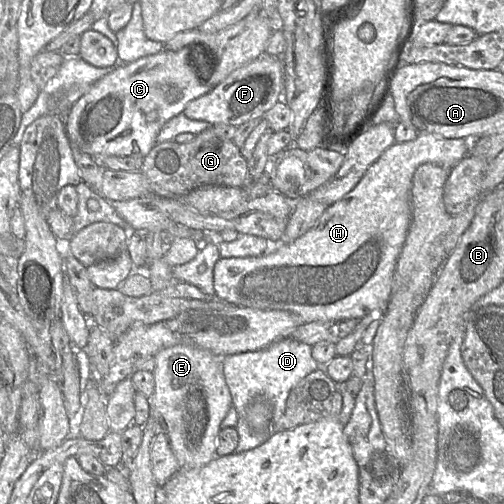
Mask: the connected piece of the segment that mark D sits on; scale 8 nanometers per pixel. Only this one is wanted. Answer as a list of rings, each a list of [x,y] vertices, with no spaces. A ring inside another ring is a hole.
[[[284,338],[257,351],[249,351],[222,357],[225,381],[229,388],[232,404],[238,415],[237,432],[238,445],[234,453],[241,453],[254,449],[263,444],[272,433],[281,431],[280,423],[284,415],[287,397],[290,390],[311,372],[321,369],[326,372],[326,366],[321,366],[311,355],[312,346],[299,342],[293,338]],[[255,396],[265,396],[273,405],[271,431],[265,434],[254,433],[246,419],[246,406]]]

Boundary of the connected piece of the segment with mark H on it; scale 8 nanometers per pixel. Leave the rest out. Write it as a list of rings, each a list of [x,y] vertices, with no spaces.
[[[418,133],[416,139],[408,142],[394,142],[381,156],[366,170],[365,174],[357,185],[344,195],[341,199],[333,203],[323,212],[315,225],[304,235],[292,242],[272,243],[272,248],[260,256],[245,258],[222,258],[216,262],[213,270],[214,294],[219,298],[238,307],[253,308],[260,310],[283,310],[297,315],[303,323],[316,321],[334,321],[343,319],[361,319],[368,314],[381,314],[386,311],[388,302],[392,294],[393,276],[398,257],[407,237],[408,229],[412,219],[411,187],[412,178],[416,168],[423,163],[434,163],[452,169],[471,150],[471,140],[447,139],[430,133]]]

